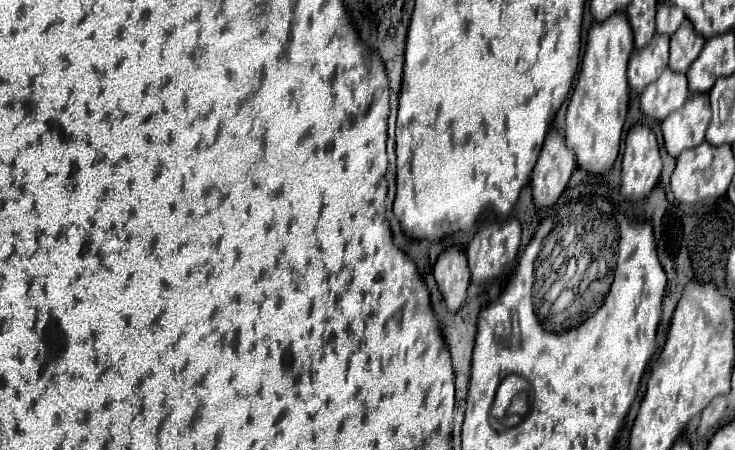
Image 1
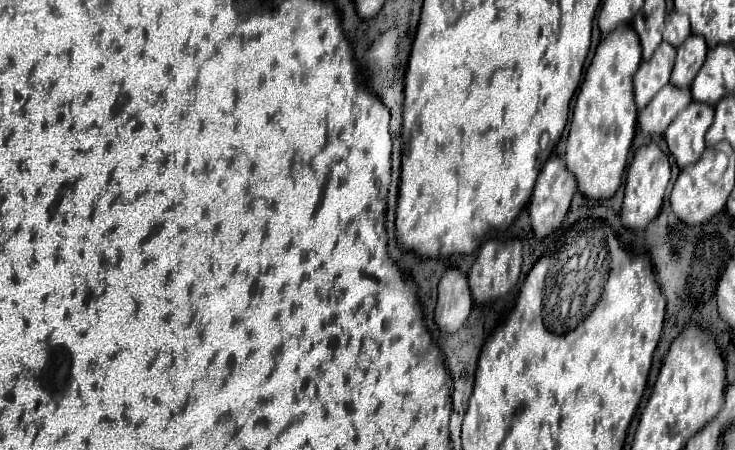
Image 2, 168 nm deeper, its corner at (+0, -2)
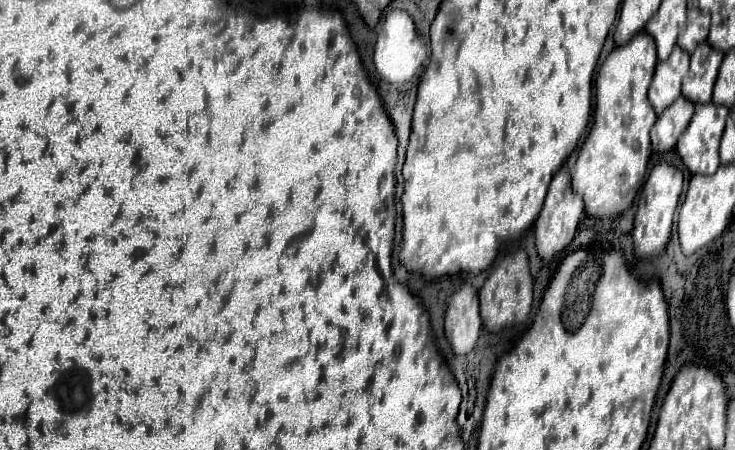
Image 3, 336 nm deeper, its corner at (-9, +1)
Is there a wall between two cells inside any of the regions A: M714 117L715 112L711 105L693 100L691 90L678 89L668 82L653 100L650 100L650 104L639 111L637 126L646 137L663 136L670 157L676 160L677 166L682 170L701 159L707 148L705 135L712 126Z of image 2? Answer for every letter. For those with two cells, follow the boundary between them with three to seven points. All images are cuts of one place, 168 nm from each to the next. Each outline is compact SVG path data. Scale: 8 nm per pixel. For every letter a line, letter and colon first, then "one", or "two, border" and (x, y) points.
A: two, border (692, 99), (669, 123), (663, 135)

